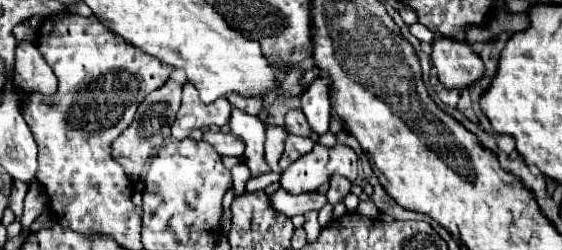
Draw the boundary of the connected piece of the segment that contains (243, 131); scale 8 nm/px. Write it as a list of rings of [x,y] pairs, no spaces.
[[[232,110],[230,118],[230,134],[238,136],[246,144],[246,160],[248,168],[252,170],[252,176],[270,172],[270,166],[264,162],[264,124],[258,116],[250,116],[242,110]]]

